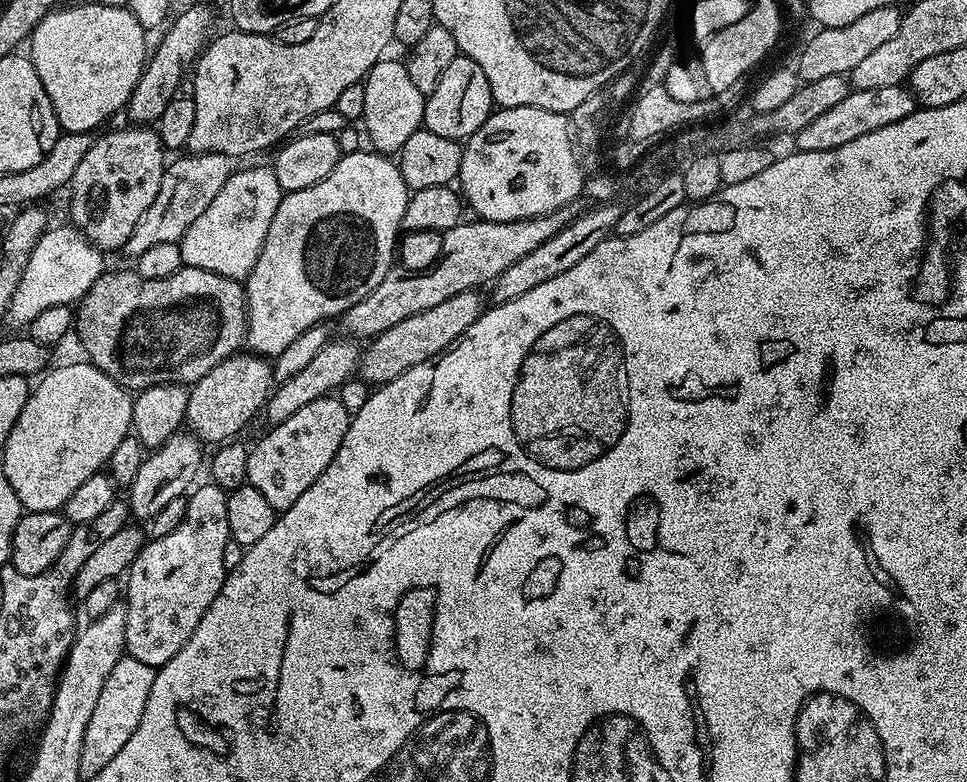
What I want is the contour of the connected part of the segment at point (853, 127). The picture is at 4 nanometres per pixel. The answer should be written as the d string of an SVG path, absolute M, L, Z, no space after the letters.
M899 84L882 86L882 90L849 91L848 96L842 98L842 102L838 102L838 106L826 110L826 114L814 118L810 126L802 126L802 130L795 133L795 151L821 152L846 146L846 142L854 142L854 138L862 138L862 134L870 134L870 130L882 130L882 126L902 122L902 118L915 112L917 107L915 96L907 87Z

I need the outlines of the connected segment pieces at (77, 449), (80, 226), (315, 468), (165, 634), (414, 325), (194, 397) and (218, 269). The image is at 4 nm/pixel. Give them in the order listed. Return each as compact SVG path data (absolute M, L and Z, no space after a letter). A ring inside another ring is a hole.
M91 362L83 363L64 364L61 368L53 367L45 371L29 391L26 406L22 406L22 414L18 414L18 422L14 422L10 438L6 438L6 446L2 450L2 471L28 512L54 512L63 509L70 494L74 494L74 490L78 490L78 486L82 486L86 478L107 465L118 444L132 431L133 393L95 368Z
M127 126L117 132L108 132L104 137L97 139L86 150L86 158L74 170L74 178L70 185L72 192L72 220L71 223L87 238L88 241L111 254L112 251L123 249L124 244L138 226L144 211L154 202L158 195L158 188L162 183L163 172L166 167L165 149L160 143L155 127Z
M335 395L320 396L302 406L302 410L290 414L281 424L271 425L269 432L256 445L251 445L247 483L262 490L266 502L274 506L277 514L285 512L314 486L318 474L330 466L334 454L338 454L338 446L342 446L342 438L346 438L349 423L350 414Z
M205 482L201 488L193 487L186 510L179 517L180 521L169 532L162 533L157 540L149 539L129 566L126 587L122 592L126 606L126 652L138 662L146 662L146 666L155 669L170 662L170 658L174 658L174 654L178 654L178 650L182 650L182 646L190 642L190 634L198 630L202 614L206 614L210 602L218 598L218 590L222 590L226 575L222 553L230 539L230 522L226 522L227 501L228 493L217 484Z
M476 290L454 294L454 298L446 298L446 302L432 307L431 310L410 314L410 318L402 318L402 322L390 326L390 330L382 330L382 334L371 337L367 341L368 348L366 344L360 354L359 379L372 386L385 384L398 378L398 374L410 370L410 366L433 360L435 356L451 348L486 310L486 303L484 304L480 294Z
M233 354L218 362L201 380L191 385L186 406L187 431L205 445L219 446L229 438L236 438L251 422L252 416L261 415L274 388L272 365L263 356Z
M271 167L233 171L210 206L191 223L179 240L184 264L243 281L250 274L266 242L266 234L270 230L270 222L274 222L274 210L278 210L281 195L278 178Z

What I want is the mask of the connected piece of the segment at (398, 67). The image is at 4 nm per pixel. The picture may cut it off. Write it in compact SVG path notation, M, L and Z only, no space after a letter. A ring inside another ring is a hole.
M381 58L362 81L366 90L362 128L366 133L367 143L375 151L381 154L396 154L406 142L406 138L410 138L410 134L421 131L426 98L418 90L418 86L414 86L407 63L403 59L388 59Z

